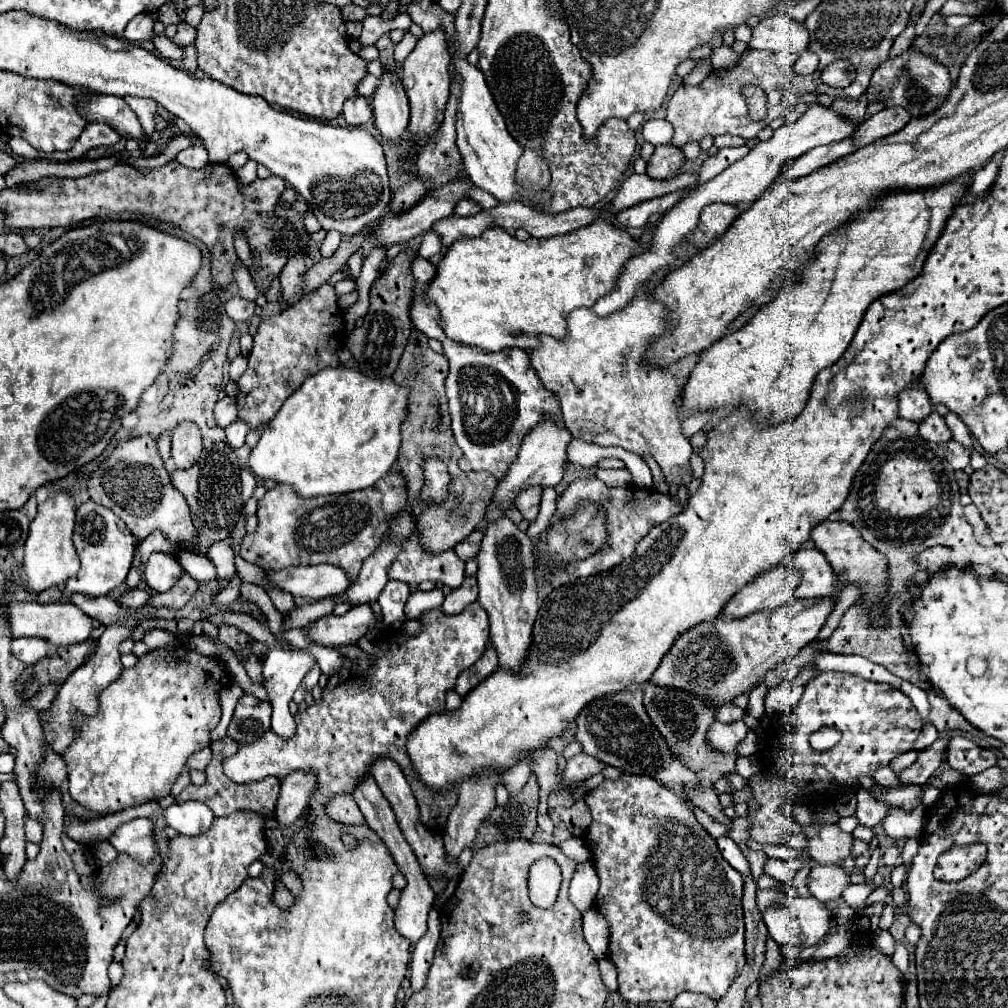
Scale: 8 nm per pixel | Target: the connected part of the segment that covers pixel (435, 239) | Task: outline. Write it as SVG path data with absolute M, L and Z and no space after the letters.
M426 232L426 234L422 236L422 246L420 246L418 256L430 258L432 254L440 254L440 252L442 252L442 238L440 238L440 234L436 234L436 232Z

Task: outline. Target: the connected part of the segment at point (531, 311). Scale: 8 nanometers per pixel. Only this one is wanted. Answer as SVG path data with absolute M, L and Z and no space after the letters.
M596 220L584 230L556 238L528 238L526 242L516 240L504 228L492 226L476 238L460 238L436 264L436 276L426 286L424 294L440 310L440 328L456 342L496 352L502 348L532 350L538 346L538 334L554 338L566 336L566 318L576 308L590 308L598 298L608 294L618 274L624 270L628 258L638 254L640 242L636 242L626 230L618 230L610 220Z

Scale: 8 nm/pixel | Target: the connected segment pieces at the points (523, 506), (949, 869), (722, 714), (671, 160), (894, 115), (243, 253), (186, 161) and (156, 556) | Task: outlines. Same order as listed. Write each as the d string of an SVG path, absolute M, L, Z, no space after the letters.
M531 486L528 490L522 491L520 496L516 498L516 508L522 512L522 516L528 522L534 522L536 516L538 516L540 494L542 494L542 488L540 486Z
M956 850L956 856L940 856L938 864L934 868L934 878L936 880L946 880L946 882L958 882L970 876L980 864L984 862L984 852L982 850Z
M724 704L716 710L716 720L720 722L736 722L736 720L742 720L742 716L744 716L744 710L734 704Z
M674 144L656 146L656 152L648 160L648 176L660 178L660 180L672 178L682 170L684 162L686 162L684 152L680 148L676 148Z
M884 108L878 114L866 118L860 128L856 130L856 146L866 146L872 144L884 136L890 136L898 130L902 130L912 116L908 116L908 112L904 108Z
M236 232L234 242L236 242L236 252L238 252L238 258L240 258L246 266L252 266L252 254L250 254L248 240L244 238L244 234L242 234L242 232Z
M190 146L190 148L182 150L178 154L178 162L184 164L184 166L188 166L188 168L196 168L196 170L206 168L206 164L210 164L208 152L204 150L204 146Z
M152 552L148 558L148 564L146 564L146 570L144 570L144 580L156 592L168 592L178 582L182 572L184 570L174 556L162 554L162 552Z

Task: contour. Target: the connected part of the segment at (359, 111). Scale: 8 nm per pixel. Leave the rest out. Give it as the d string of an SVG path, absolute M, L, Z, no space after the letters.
M362 96L350 98L344 104L344 120L348 122L348 126L358 128L358 126L366 124L370 118L372 118L372 108L366 98L362 98Z

